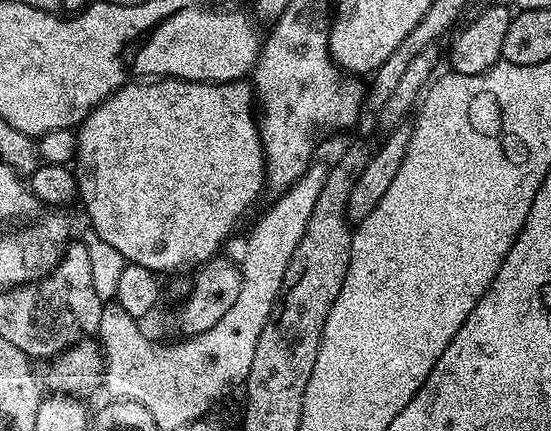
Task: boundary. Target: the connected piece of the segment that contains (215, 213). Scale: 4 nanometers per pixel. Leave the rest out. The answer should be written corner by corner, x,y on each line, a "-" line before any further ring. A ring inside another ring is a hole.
154,77
149,81
124,84
99,107
95,107
76,131
78,199
86,206
86,215
90,218
89,226
117,252
122,253
127,263
144,265
144,269
152,269
156,273
178,271
181,267
190,267
193,263
201,265
215,258
221,252
218,250
225,245
226,238
237,229
242,215
249,213
250,206
266,187
266,154
262,152
262,136
256,122
255,107
256,91
246,79
233,79
230,83
197,83
187,79

